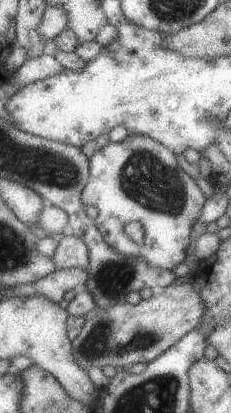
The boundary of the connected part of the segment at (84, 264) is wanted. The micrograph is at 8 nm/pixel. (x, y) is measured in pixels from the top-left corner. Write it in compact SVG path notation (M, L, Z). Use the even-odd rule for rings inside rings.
M64 235L52 256L59 268L81 267L89 270L91 267L90 249L86 240L75 235Z

